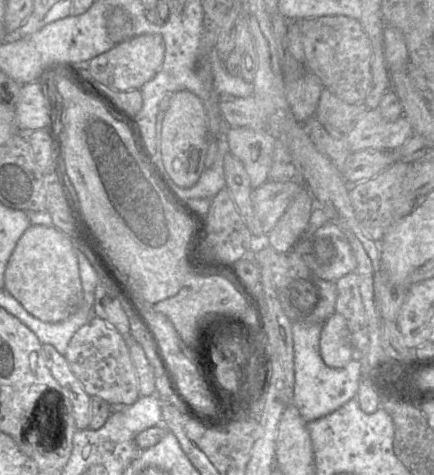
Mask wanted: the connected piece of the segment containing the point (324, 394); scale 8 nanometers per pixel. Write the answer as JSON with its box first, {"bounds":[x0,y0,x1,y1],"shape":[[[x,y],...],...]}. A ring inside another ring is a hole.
{"bounds":[292,323,361,422],"shape":[[[292,323],[294,345],[294,394],[292,403],[306,422],[326,416],[356,396],[361,380],[361,362],[350,360],[342,368],[330,368],[320,356],[320,323]]]}

